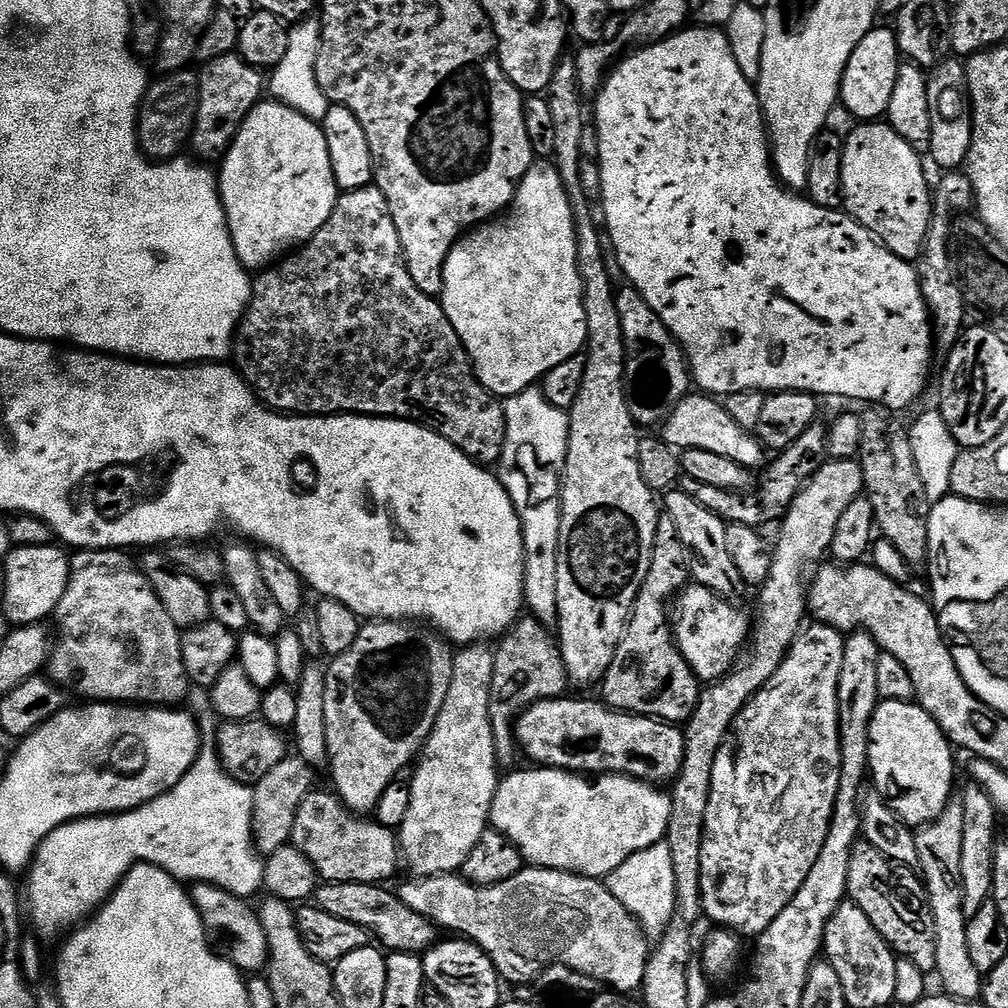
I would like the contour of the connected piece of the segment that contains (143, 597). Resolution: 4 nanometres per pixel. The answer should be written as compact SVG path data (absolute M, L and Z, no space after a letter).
M89 548L77 551L72 556L72 573L68 579L66 594L55 610L55 615L57 617L60 616L60 640L58 636L52 649L50 672L57 681L63 682L65 685L73 684L78 691L85 692L88 695L85 697L91 698L96 702L157 702L162 706L176 706L181 703L179 700L187 694L188 684L190 685L188 667L184 664L182 628L168 612L167 606L164 605L164 599L160 597L160 593L157 591L151 576L137 561L135 564L128 555L127 551L119 548Z

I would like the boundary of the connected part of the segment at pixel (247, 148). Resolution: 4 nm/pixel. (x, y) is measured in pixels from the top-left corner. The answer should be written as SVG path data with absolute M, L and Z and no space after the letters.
M261 99L260 103L252 107L222 157L224 165L218 168L220 199L224 201L228 228L232 231L237 255L250 270L267 269L277 258L307 244L309 238L328 221L342 195L323 127L317 121L315 124L307 111L299 112L288 104L268 99Z

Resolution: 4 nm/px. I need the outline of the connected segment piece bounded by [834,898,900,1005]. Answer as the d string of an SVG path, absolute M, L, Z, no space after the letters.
M852 898L845 899L835 914L834 928L840 931L840 944L844 947L842 956L852 967L854 984L860 987L861 998L868 1004L891 1005L895 1001L900 981L898 956L892 953L887 938L876 929L877 921L868 917L869 909L865 908L859 908Z

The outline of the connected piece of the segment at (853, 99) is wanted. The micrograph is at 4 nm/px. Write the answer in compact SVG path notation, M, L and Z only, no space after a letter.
M873 26L866 34L866 38L858 42L844 71L842 104L845 104L854 115L860 116L856 118L864 122L875 121L887 113L902 67L902 49L897 33L891 27L880 27Z

